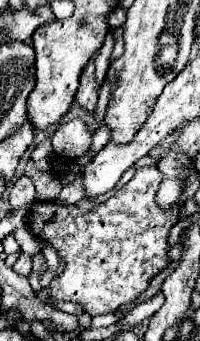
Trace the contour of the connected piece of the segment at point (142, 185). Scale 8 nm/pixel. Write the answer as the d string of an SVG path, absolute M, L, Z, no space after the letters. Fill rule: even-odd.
M157 165L141 167L127 185L117 189L113 197L109 197L105 203L97 205L91 211L83 211L77 205L65 205L59 201L35 201L27 215L27 227L39 241L49 243L57 251L59 259L63 259L65 263L63 273L51 279L49 287L37 291L37 299L43 303L73 301L83 305L83 309L91 317L111 313L119 305L137 299L149 287L149 281L171 263L167 237L171 227L179 221L179 205L173 205L171 209L163 209L157 205L155 193L159 191L161 181L163 173Z

